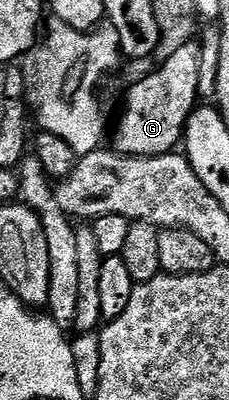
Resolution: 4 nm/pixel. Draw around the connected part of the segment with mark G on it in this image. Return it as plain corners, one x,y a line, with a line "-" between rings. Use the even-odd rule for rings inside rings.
190,41
180,44
164,56
158,71
145,75
129,91
112,146
121,155
155,157
167,155
182,142
189,114
199,103
199,71
202,44

